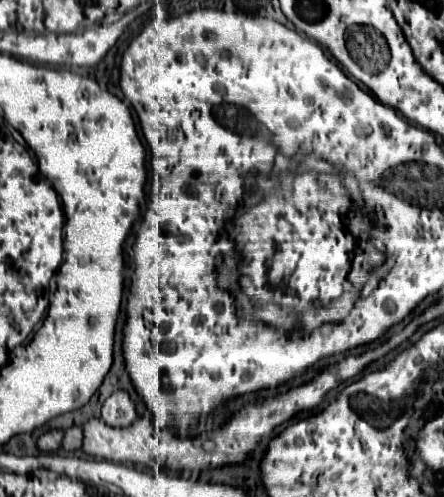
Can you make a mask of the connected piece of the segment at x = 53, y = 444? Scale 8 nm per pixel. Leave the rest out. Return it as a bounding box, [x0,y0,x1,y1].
[36,429,64,453]

